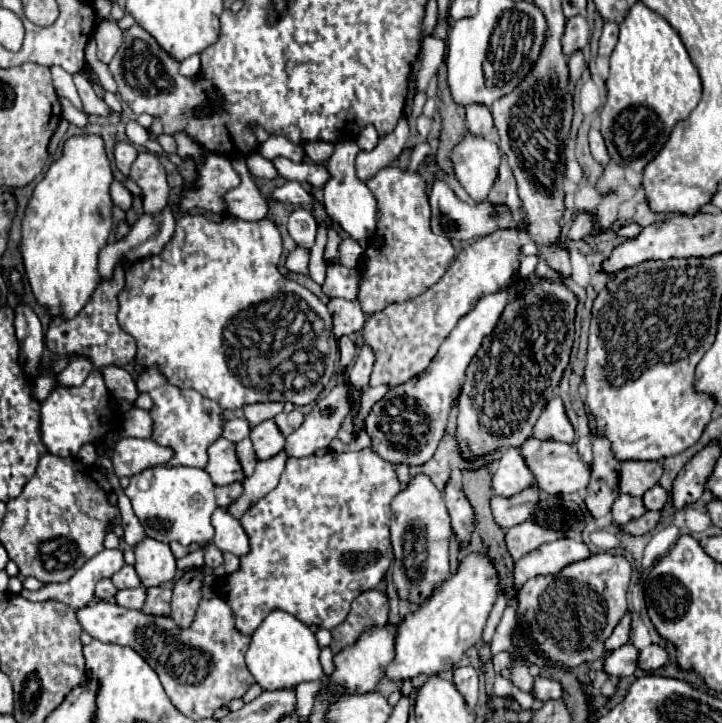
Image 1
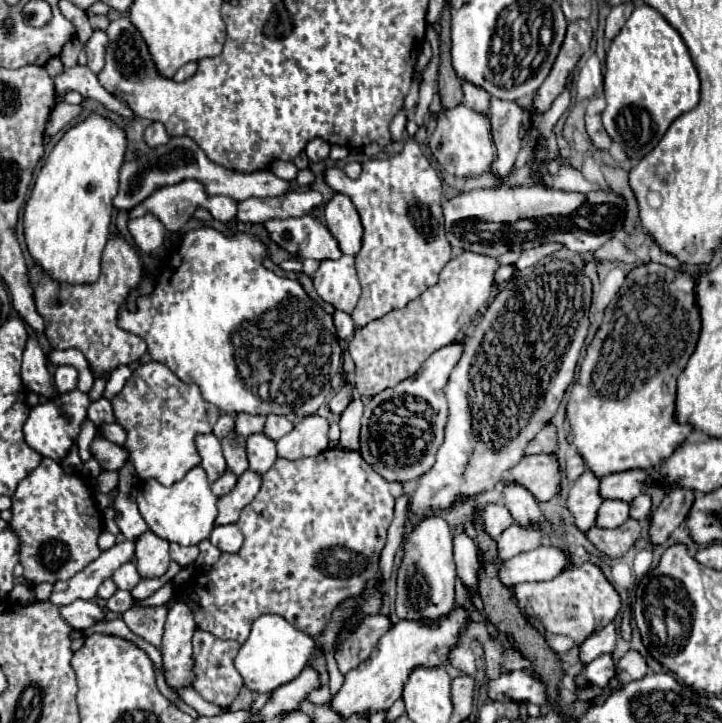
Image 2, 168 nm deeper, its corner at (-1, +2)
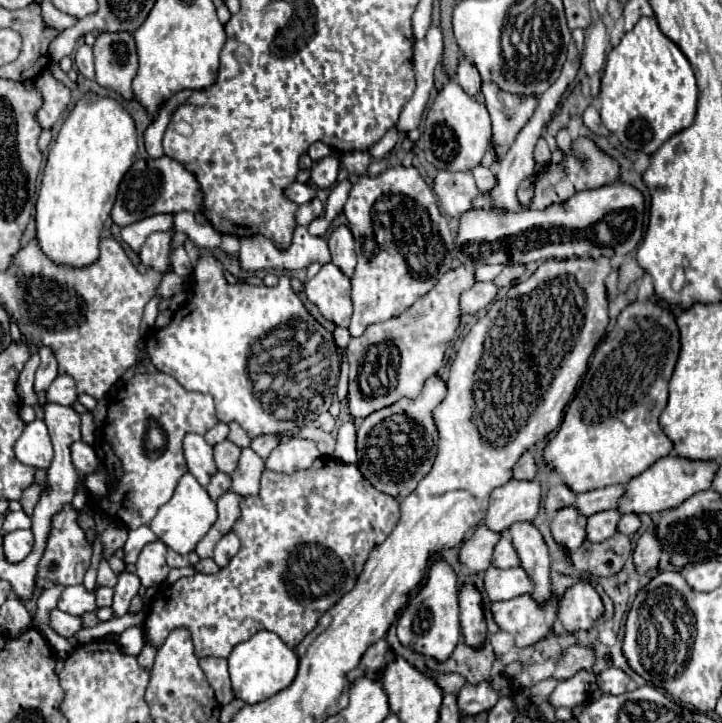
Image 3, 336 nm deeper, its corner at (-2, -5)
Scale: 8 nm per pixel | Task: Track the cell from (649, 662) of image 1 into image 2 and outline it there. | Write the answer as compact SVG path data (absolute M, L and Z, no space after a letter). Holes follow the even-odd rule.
M629 650L619 662L617 662L617 678L627 684L633 680L639 680L647 674L647 660L637 652L637 650Z

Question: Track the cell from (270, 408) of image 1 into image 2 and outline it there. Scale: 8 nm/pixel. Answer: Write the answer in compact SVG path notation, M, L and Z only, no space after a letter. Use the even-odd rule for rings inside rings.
M237 414L235 420L235 432L241 436L251 436L255 432L261 432L265 426L267 416L253 416L253 414Z

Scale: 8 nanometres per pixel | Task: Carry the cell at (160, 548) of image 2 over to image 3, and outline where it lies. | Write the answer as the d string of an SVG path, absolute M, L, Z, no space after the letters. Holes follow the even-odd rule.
M154 541L146 545L136 561L136 575L140 577L144 587L162 585L168 577L170 567L166 565L166 545L162 541Z

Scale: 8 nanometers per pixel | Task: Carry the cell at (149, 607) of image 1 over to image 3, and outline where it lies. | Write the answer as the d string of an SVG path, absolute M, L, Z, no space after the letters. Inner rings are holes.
M146 643L144 645L144 649L142 649L142 653L136 657L138 659L138 663L142 665L142 669L150 669L152 667L152 663L154 663L154 655L156 655L156 649L150 645L150 643Z

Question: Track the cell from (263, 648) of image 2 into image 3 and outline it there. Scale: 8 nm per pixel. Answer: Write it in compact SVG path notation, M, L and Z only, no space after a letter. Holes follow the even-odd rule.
M258 631L248 641L238 643L228 657L228 673L230 673L234 697L242 699L248 705L266 701L268 697L286 689L294 681L296 671L298 671L296 651L290 649L276 633L270 631Z

